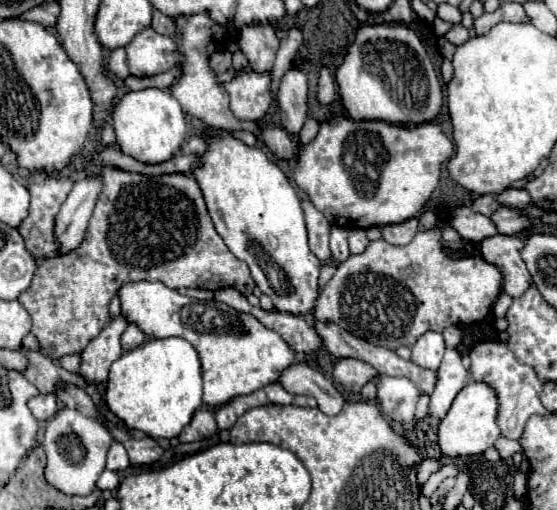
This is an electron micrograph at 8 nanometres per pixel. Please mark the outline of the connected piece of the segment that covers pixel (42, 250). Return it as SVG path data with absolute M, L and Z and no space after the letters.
M47 178L47 182L43 184L29 182L27 188L31 194L31 210L19 226L19 234L23 236L27 250L37 260L57 256L57 246L53 238L55 214L73 188L73 182L67 178Z

